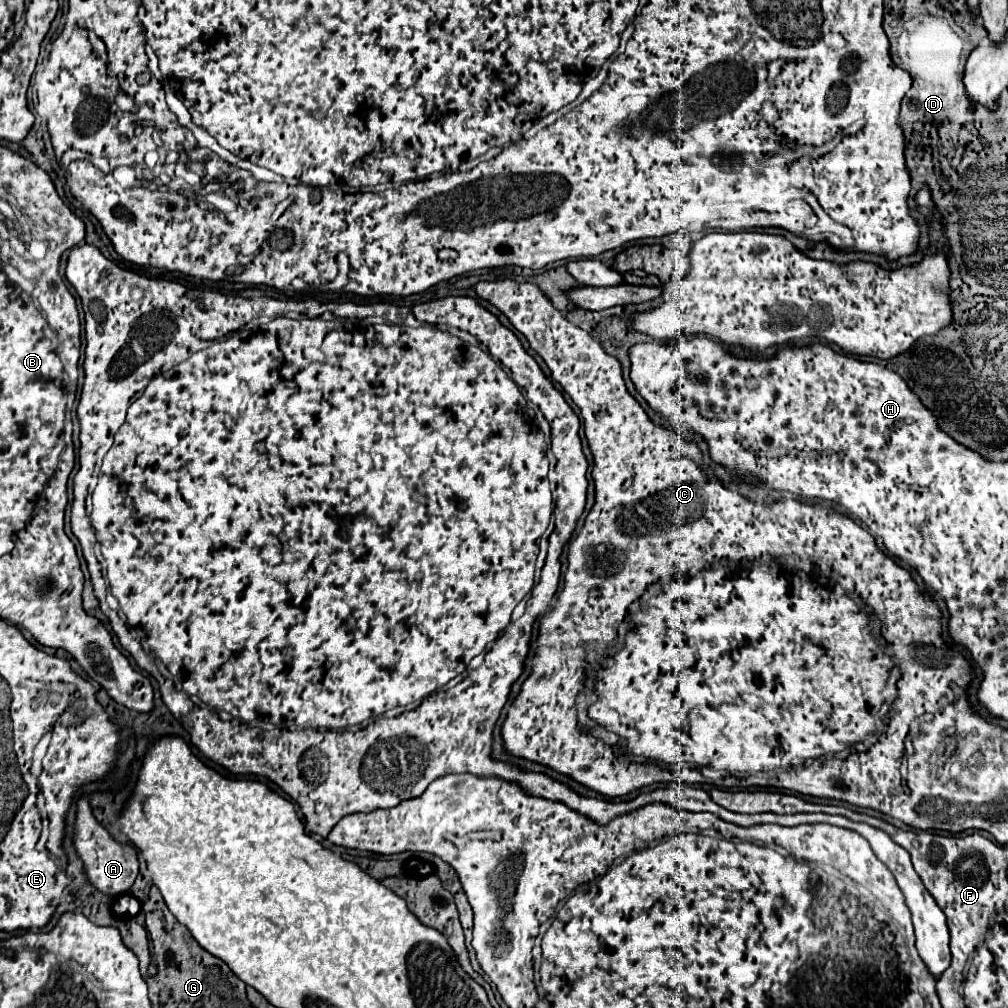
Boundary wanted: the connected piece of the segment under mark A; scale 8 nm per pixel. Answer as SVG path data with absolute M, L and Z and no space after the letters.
M82 797L78 799L78 817L76 817L76 835L74 835L74 845L78 855L84 861L84 869L92 885L108 895L120 895L128 891L138 875L138 851L132 845L122 845L114 841L108 831L94 819L88 801Z

